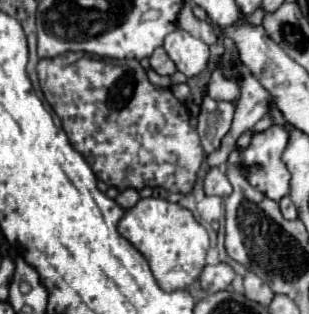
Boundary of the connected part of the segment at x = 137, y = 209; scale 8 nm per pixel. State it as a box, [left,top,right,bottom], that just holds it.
[119,197,209,291]

